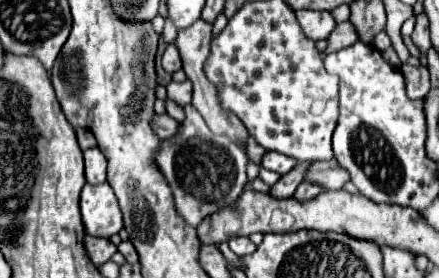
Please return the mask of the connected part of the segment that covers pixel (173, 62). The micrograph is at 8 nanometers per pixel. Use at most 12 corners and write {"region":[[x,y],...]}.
{"region":[[168,44],[162,68],[168,74],[182,68],[178,48]]}

